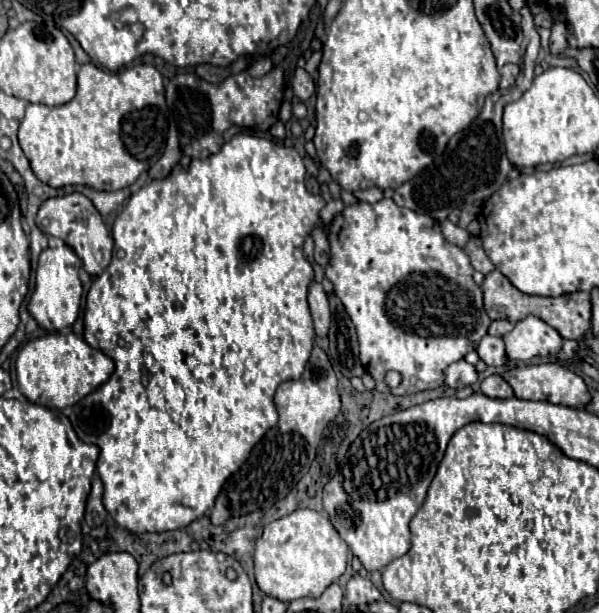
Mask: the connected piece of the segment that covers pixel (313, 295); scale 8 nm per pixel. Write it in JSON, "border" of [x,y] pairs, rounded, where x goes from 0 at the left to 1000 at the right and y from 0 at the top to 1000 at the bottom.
{"border":[[[528,457],[514,470],[514,493],[518,493],[518,509],[524,519],[528,545],[544,548],[548,529],[551,529],[551,499],[548,499],[548,483],[544,483],[538,463]]]}

